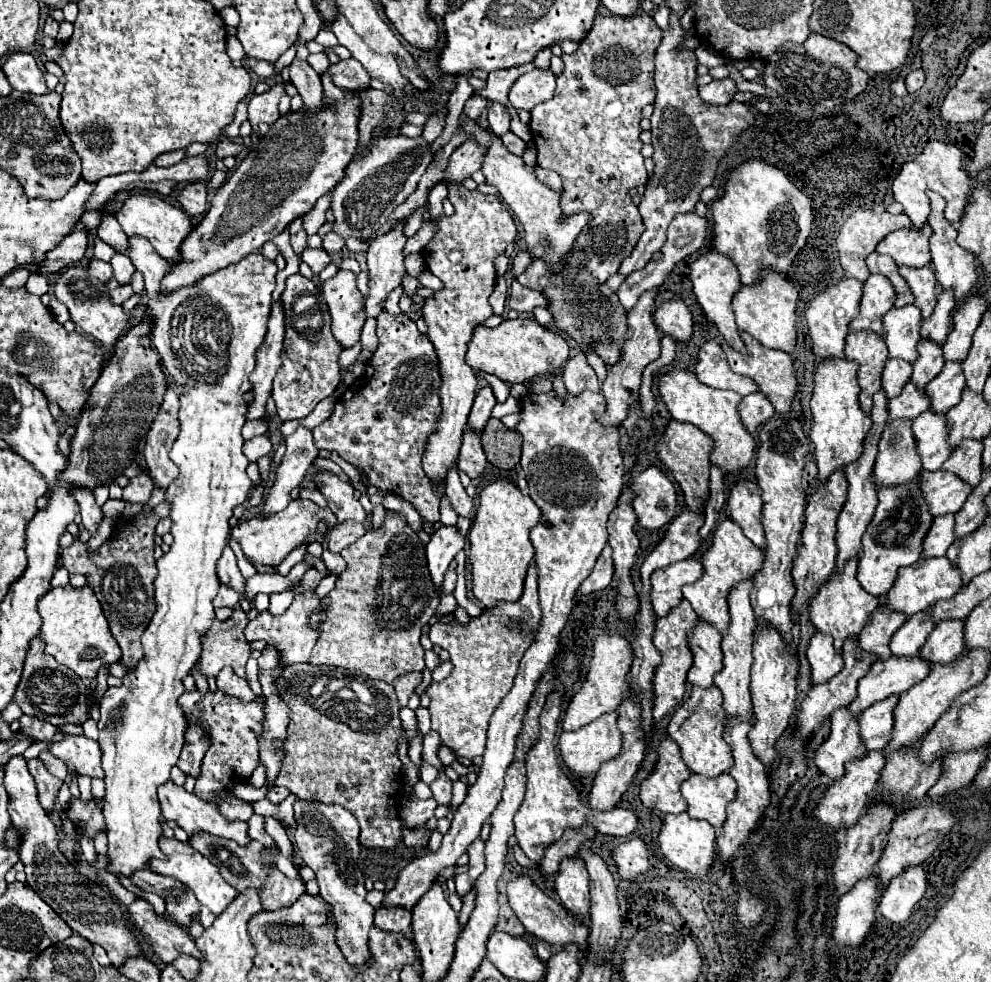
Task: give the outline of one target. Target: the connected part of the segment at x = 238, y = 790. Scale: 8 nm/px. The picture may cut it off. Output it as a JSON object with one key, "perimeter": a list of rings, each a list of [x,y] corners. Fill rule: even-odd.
{"perimeter":[[[243,782],[243,784],[237,784],[237,786],[233,788],[233,795],[247,802],[255,802],[265,798],[268,790],[269,786],[256,788],[249,782]]]}

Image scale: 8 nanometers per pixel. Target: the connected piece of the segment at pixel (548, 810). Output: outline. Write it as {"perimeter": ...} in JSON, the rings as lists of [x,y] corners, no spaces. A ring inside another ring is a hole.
{"perimeter":[[[553,690],[547,696],[545,708],[541,712],[541,736],[531,746],[525,756],[525,772],[527,772],[527,790],[519,812],[515,814],[515,836],[523,852],[529,856],[531,862],[539,862],[547,846],[557,842],[567,828],[583,828],[591,824],[591,828],[599,830],[601,834],[611,836],[629,836],[635,826],[637,818],[631,810],[613,808],[609,812],[591,812],[585,804],[579,802],[579,796],[571,784],[571,780],[563,774],[559,766],[559,756],[555,750],[555,734],[557,734],[557,720],[561,714],[561,692]]]}

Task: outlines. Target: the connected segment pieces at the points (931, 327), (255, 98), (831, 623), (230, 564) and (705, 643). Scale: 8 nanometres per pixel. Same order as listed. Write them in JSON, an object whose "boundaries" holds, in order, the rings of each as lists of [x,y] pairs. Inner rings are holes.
{"boundaries":[[[[951,290],[941,292],[933,316],[923,320],[921,324],[921,338],[931,340],[933,344],[943,344],[943,340],[947,338],[947,332],[951,330],[953,308],[955,308],[955,300],[953,300]]],[[[285,82],[271,86],[269,92],[265,94],[253,94],[249,100],[249,122],[251,122],[251,148],[255,148],[255,144],[259,144],[259,122],[267,122],[267,124],[275,124],[275,120],[279,120],[279,100],[285,94]]],[[[857,558],[849,560],[843,568],[841,574],[833,574],[831,580],[819,590],[819,594],[811,600],[809,604],[809,618],[811,624],[823,632],[833,636],[833,646],[835,650],[841,650],[843,642],[849,638],[859,636],[859,632],[867,626],[867,622],[871,620],[871,612],[879,606],[879,598],[871,596],[869,592],[865,592],[861,588],[861,584],[855,578],[857,572]]],[[[227,546],[217,562],[217,574],[219,574],[219,580],[223,586],[229,586],[233,588],[241,600],[247,600],[247,594],[245,594],[245,578],[241,576],[239,568],[237,568],[237,560],[235,560],[235,554],[233,550]]],[[[697,620],[697,626],[689,632],[689,644],[693,652],[693,664],[687,672],[687,680],[693,686],[709,688],[713,684],[713,674],[721,670],[721,634],[711,628],[705,620]]]]}

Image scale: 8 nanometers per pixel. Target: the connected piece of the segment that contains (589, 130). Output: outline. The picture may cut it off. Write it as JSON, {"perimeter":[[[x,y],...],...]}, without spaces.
{"perimeter":[[[635,14],[629,18],[621,16],[595,16],[593,28],[587,32],[579,48],[569,56],[563,54],[563,72],[557,76],[557,88],[551,100],[537,104],[531,110],[531,132],[537,148],[537,166],[555,170],[563,180],[561,208],[563,220],[573,216],[575,212],[587,212],[591,216],[587,228],[575,240],[575,248],[563,256],[563,268],[577,268],[591,272],[593,278],[603,284],[609,276],[613,276],[627,258],[645,226],[639,216],[637,206],[633,204],[629,190],[647,182],[647,170],[643,166],[641,156],[641,126],[639,120],[641,108],[645,104],[653,104],[655,88],[653,88],[653,56],[657,46],[661,44],[663,32],[657,28],[655,20],[649,14]]]}

